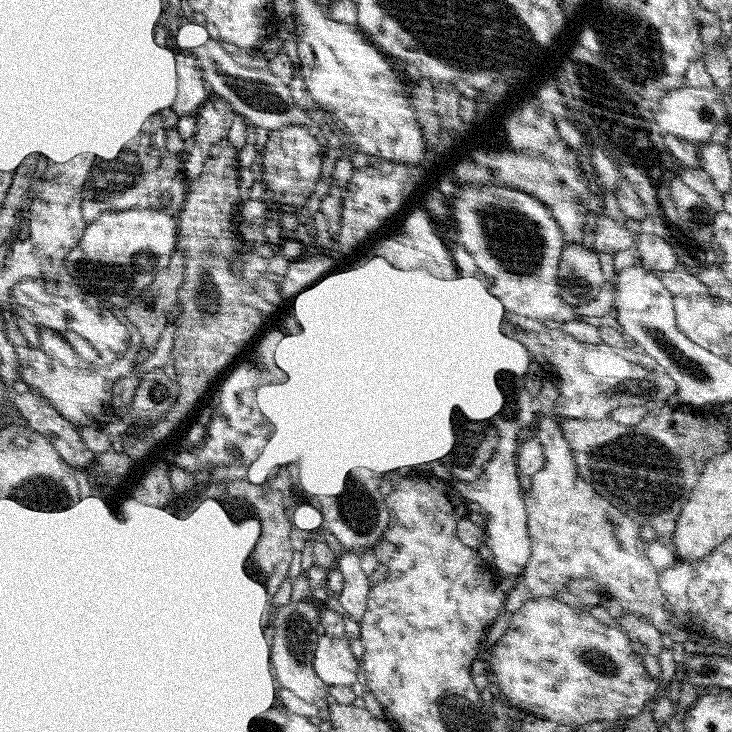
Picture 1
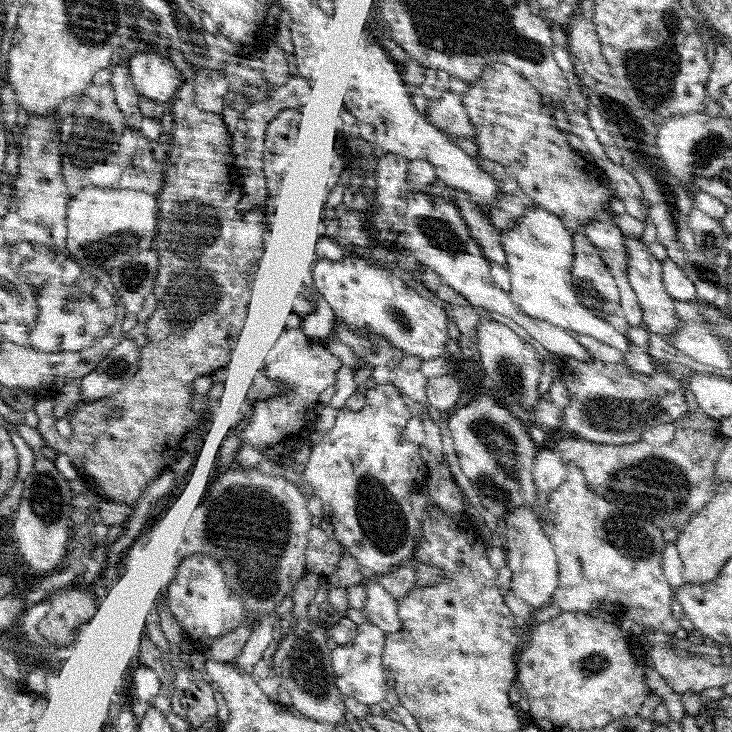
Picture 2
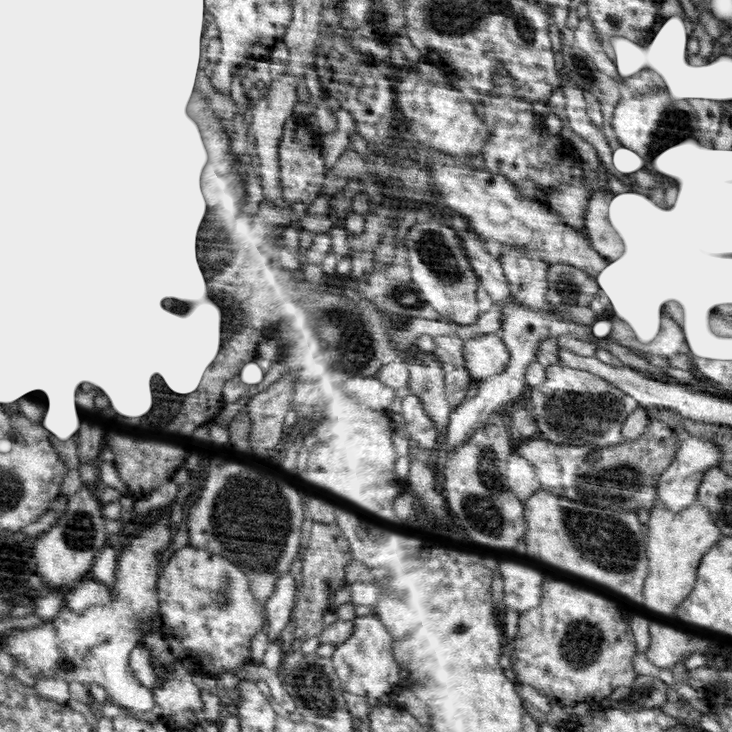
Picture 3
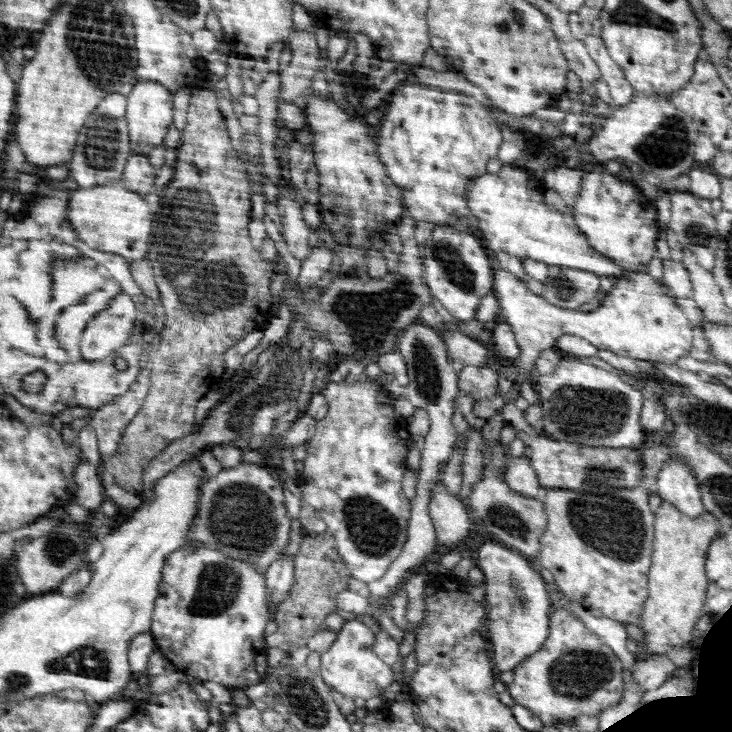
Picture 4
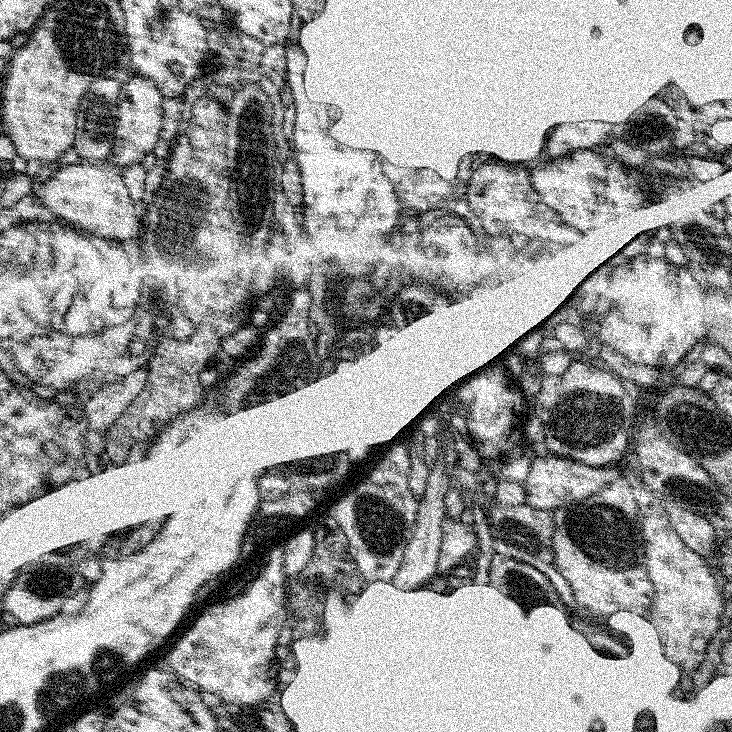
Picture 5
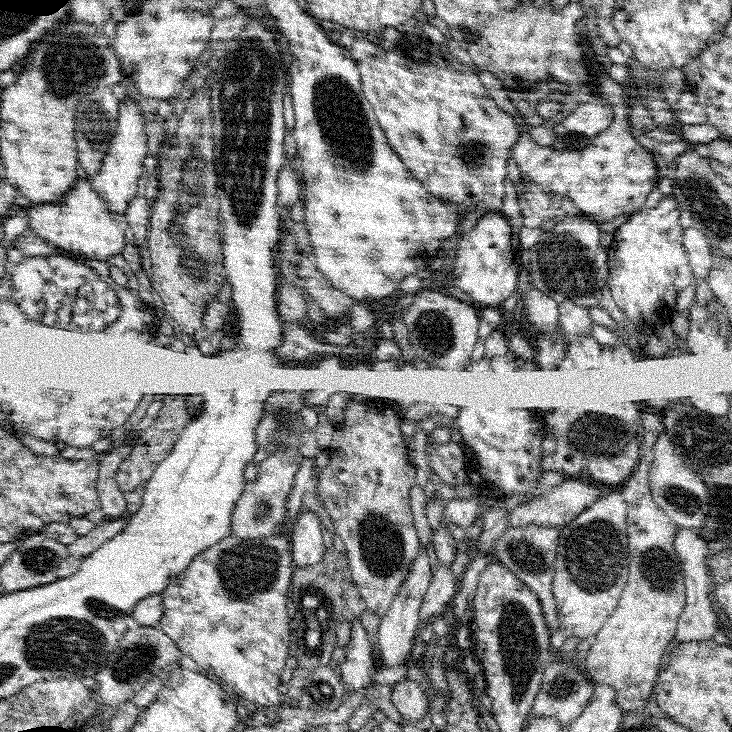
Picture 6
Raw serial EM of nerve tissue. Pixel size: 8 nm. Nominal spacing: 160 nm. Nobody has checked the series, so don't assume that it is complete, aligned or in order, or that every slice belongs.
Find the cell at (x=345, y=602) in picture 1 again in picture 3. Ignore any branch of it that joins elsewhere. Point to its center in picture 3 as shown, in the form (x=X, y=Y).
(x=397, y=618)

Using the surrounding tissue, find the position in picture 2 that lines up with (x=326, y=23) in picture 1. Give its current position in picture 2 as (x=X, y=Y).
(x=319, y=11)

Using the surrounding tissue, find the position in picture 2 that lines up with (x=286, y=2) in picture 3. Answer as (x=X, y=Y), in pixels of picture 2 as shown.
(x=281, y=4)

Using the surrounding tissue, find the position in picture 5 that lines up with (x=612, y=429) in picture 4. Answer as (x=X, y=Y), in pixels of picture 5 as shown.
(x=604, y=437)

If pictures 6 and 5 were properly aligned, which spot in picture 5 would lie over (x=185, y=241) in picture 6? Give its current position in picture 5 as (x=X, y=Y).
(x=187, y=230)

